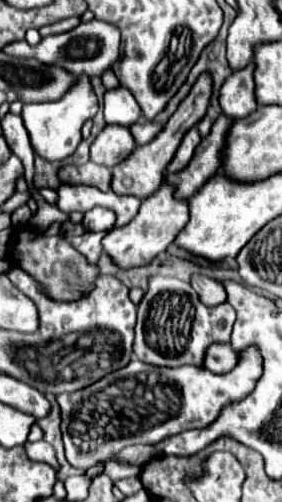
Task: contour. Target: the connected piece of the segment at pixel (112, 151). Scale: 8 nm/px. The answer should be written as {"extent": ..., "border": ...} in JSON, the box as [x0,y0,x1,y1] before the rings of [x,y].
{"extent":[91,126,135,168],"border":[[[105,126],[101,134],[95,138],[91,146],[91,160],[95,164],[105,164],[107,168],[117,166],[123,162],[133,150],[135,150],[135,140],[131,138],[131,132],[127,126]]]}

